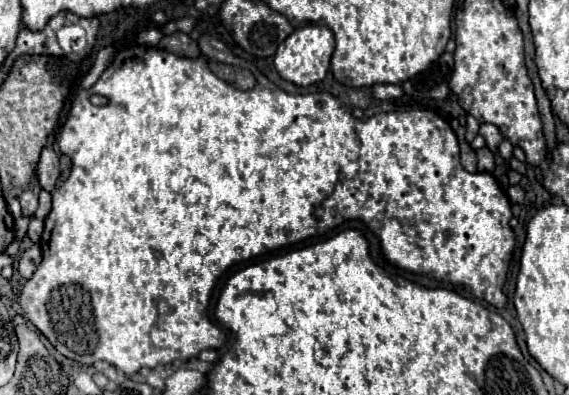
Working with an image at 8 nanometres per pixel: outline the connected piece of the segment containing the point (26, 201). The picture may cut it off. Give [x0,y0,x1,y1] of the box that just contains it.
[20,188,38,216]

